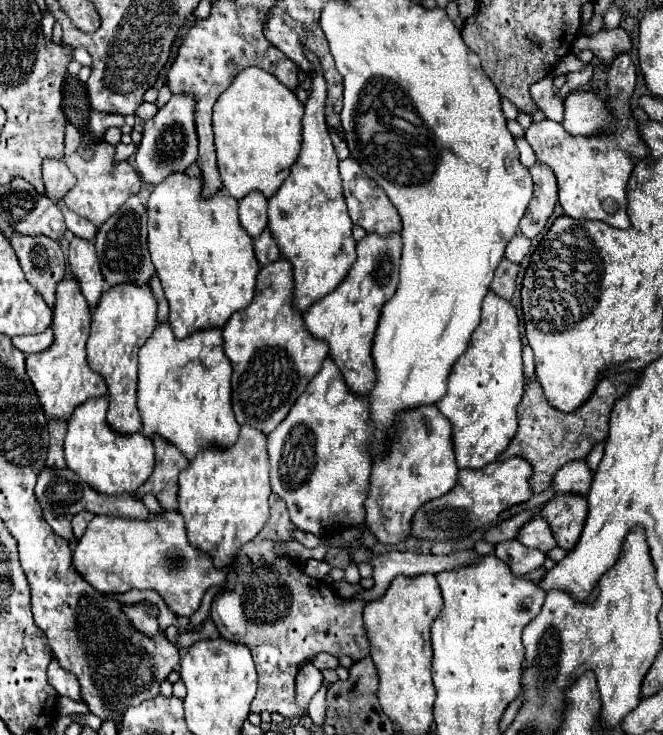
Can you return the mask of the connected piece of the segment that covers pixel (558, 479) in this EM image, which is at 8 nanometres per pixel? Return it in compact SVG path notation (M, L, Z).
M586 460L568 462L554 476L556 492L574 492L574 494L586 496L590 490L590 484L592 484L592 470L588 468Z

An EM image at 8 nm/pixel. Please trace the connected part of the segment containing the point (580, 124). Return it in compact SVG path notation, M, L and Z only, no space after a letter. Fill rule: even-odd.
M576 90L572 94L566 96L564 100L566 106L566 114L564 114L564 122L562 126L566 128L566 132L570 132L572 136L598 136L602 132L610 132L614 128L614 114L608 110L608 104L604 98L600 98L594 92L582 92Z

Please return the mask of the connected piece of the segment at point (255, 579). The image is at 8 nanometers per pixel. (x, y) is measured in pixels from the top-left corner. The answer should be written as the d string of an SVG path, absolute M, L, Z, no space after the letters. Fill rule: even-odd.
M270 494L270 520L254 540L238 550L236 558L226 568L228 588L242 598L248 622L246 636L228 634L228 638L250 648L258 670L258 692L252 700L252 712L260 714L268 710L284 714L286 718L306 716L306 712L294 704L294 678L318 652L328 652L336 658L346 654L354 660L370 654L362 624L366 602L340 602L330 586L320 586L318 580L306 576L296 560L276 554L274 548L278 544L294 540L294 530L296 526L288 516L284 500Z

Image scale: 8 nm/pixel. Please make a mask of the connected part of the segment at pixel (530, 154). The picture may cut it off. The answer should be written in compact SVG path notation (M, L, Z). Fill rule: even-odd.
M520 138L520 140L516 140L516 146L518 146L518 150L520 150L520 162L522 162L526 168L532 168L532 166L536 164L536 156L534 156L534 150L530 148L530 144L528 144L524 138Z

